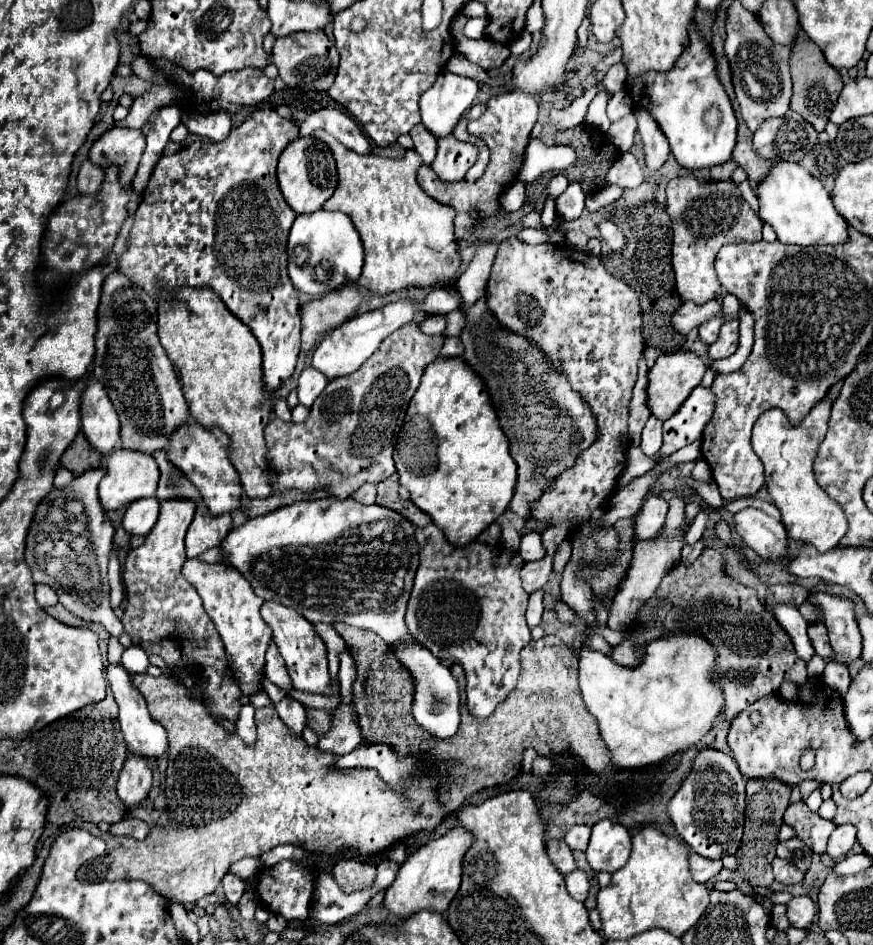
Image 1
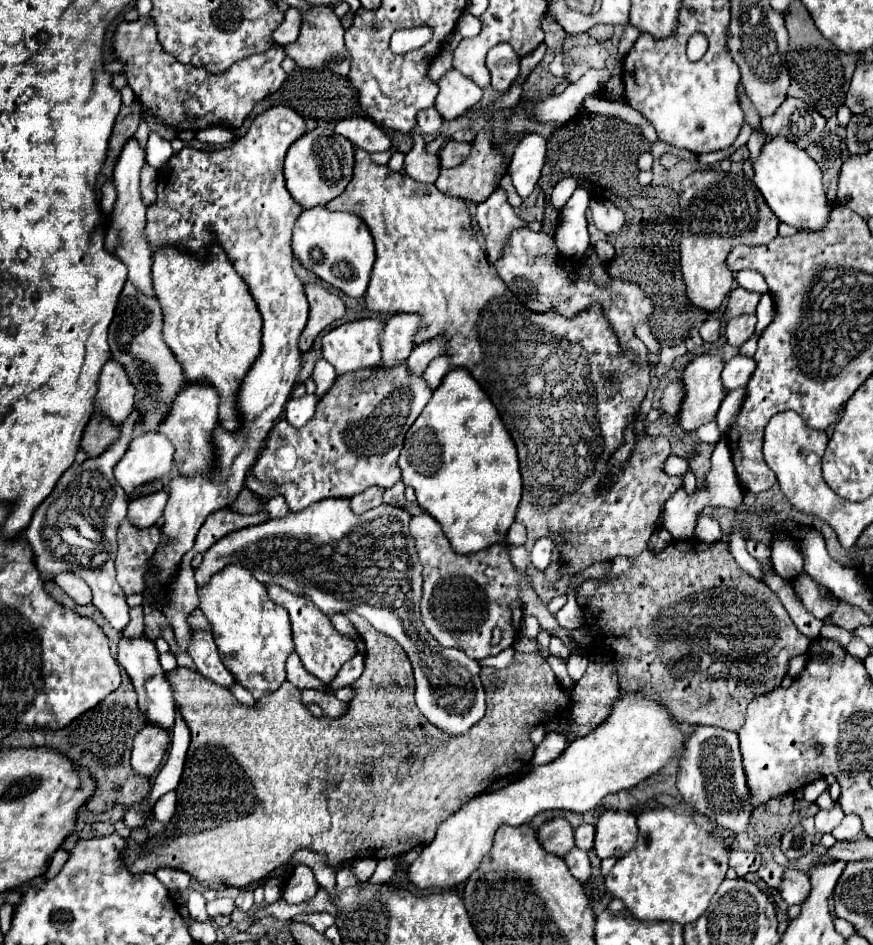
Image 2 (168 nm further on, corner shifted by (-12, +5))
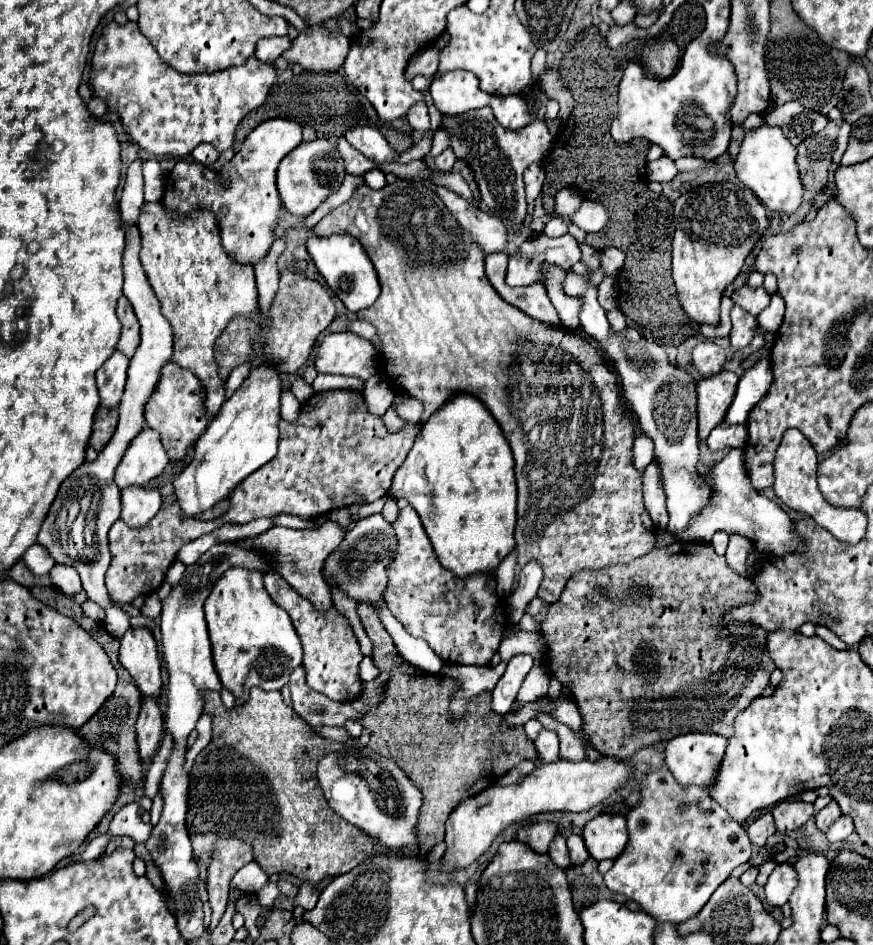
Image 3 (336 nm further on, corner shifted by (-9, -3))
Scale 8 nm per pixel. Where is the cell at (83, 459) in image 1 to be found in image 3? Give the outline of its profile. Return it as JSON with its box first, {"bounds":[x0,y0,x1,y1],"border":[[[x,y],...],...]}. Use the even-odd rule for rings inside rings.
{"bounds":[89,406,119,452],"border":[[[99,406],[97,414],[95,414],[95,422],[93,422],[93,434],[89,440],[89,446],[93,446],[97,452],[101,452],[105,448],[105,444],[109,442],[109,438],[115,432],[119,420],[119,410],[117,408],[105,408]]]}

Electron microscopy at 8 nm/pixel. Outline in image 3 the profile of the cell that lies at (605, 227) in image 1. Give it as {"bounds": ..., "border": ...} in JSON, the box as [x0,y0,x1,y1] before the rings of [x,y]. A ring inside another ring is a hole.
{"bounds":[569,200,609,232],"border":[[[583,200],[581,206],[569,216],[573,224],[577,224],[585,232],[601,232],[609,220],[607,210],[593,200]]]}

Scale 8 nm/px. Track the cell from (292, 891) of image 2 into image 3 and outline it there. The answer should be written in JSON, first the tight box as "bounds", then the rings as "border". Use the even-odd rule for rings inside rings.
{"bounds":[257,882,281,906],"border":[[[267,882],[259,892],[257,892],[257,900],[261,906],[277,906],[281,902],[281,896],[279,896],[279,890],[277,890],[277,884],[275,882]]]}

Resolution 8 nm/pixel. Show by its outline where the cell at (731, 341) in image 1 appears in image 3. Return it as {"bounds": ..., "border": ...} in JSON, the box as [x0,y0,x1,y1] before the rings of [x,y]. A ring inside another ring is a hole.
{"bounds":[731,306,757,350],"border":[[[733,306],[731,308],[731,322],[733,322],[733,328],[731,328],[731,348],[733,350],[741,350],[745,348],[751,338],[753,338],[753,332],[757,330],[757,318],[751,316],[749,312],[745,312],[741,306]]]}

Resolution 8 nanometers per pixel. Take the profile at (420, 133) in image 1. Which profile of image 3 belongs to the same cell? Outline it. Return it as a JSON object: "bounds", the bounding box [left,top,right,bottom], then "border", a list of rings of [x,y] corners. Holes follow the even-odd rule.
{"bounds":[405,100,429,134],"border":[[[419,100],[417,104],[413,104],[413,106],[409,108],[409,112],[405,114],[405,118],[407,118],[409,126],[411,126],[415,132],[419,132],[419,134],[429,132],[429,112],[427,112],[427,106],[425,106],[423,100]]]}

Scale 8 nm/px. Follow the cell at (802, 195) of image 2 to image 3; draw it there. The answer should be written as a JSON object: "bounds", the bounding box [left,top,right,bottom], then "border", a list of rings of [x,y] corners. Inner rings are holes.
{"bounds":[733,124,803,214],"border":[[[761,124],[755,130],[745,132],[741,142],[741,150],[733,162],[735,176],[771,210],[783,210],[785,214],[793,214],[803,200],[803,186],[799,180],[799,170],[795,164],[797,150],[783,136],[783,130],[777,126]]]}

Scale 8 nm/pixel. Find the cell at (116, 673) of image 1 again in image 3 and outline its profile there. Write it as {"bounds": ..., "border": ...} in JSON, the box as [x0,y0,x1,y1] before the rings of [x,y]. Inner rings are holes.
{"bounds":[119,626,161,694],"border":[[[147,626],[129,628],[121,638],[119,662],[129,670],[141,694],[161,694],[161,662],[157,656],[157,642]]]}

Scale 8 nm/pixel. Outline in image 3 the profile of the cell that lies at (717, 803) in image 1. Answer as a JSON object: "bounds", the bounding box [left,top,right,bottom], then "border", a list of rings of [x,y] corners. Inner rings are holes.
{"bounds":[665,734,727,788],"border":[[[681,734],[667,742],[665,764],[679,784],[707,788],[725,756],[727,738],[717,734]]]}

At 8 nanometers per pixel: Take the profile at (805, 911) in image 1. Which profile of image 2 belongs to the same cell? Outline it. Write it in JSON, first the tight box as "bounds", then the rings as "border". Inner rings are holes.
{"bounds":[780,870,812,906],"border":[[[786,870],[784,872],[780,892],[782,892],[782,898],[786,900],[788,906],[792,906],[792,904],[802,906],[806,902],[806,898],[810,896],[810,890],[812,890],[812,884],[810,884],[808,874],[804,874],[800,870]]]}

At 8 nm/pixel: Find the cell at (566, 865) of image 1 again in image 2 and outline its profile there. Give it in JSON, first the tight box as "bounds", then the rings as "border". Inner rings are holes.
{"bounds":[538,818,576,858],"border":[[[556,818],[556,820],[540,826],[538,828],[538,840],[544,846],[544,850],[548,850],[560,858],[564,858],[570,850],[576,848],[574,828],[564,818]]]}

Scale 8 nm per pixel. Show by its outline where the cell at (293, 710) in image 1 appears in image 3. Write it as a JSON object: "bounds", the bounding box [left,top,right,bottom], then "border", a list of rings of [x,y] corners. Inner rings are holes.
{"bounds":[361,658,379,682],"border":[[[363,658],[363,662],[361,662],[361,680],[363,682],[371,682],[371,680],[375,680],[377,676],[379,676],[379,670],[377,670],[377,666],[373,664],[373,660],[371,658]]]}

